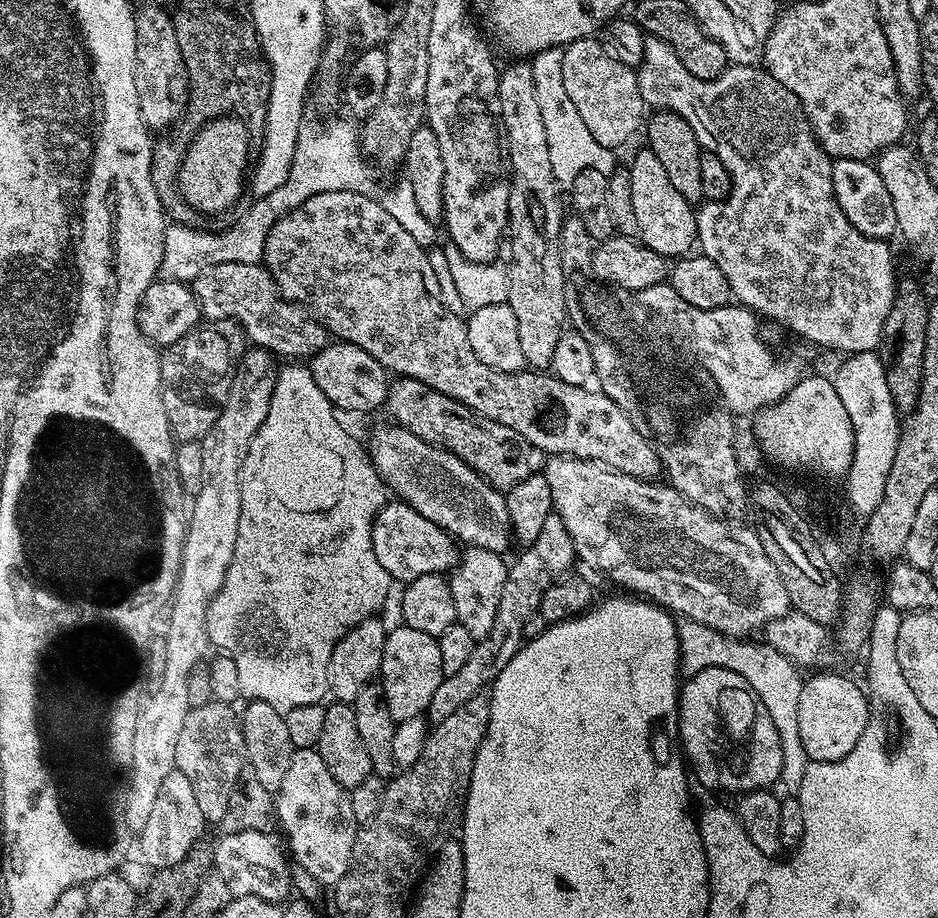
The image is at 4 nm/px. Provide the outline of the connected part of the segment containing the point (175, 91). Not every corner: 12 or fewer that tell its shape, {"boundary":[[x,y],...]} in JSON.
{"boundary":[[137,7],[136,73],[145,128],[188,106],[171,15]]}

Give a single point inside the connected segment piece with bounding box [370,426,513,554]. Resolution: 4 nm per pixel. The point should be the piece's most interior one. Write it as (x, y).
(441, 486)

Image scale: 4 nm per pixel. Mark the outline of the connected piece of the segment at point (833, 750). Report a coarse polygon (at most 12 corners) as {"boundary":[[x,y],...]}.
{"boundary":[[820,670],[803,681],[809,761],[846,758],[870,719],[865,689]]}

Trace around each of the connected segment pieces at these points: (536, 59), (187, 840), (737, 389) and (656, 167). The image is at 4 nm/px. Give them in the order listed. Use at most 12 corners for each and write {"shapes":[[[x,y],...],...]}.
{"shapes":[[[564,48],[531,57],[554,178],[608,174],[617,153],[578,118],[562,86]],[[186,774],[162,778],[138,834],[152,870],[201,843],[202,810]],[[671,284],[638,294],[677,320],[695,363],[733,414],[778,402],[801,380],[743,306],[698,310]],[[647,146],[633,158],[630,198],[640,243],[691,253],[697,209]]]}

